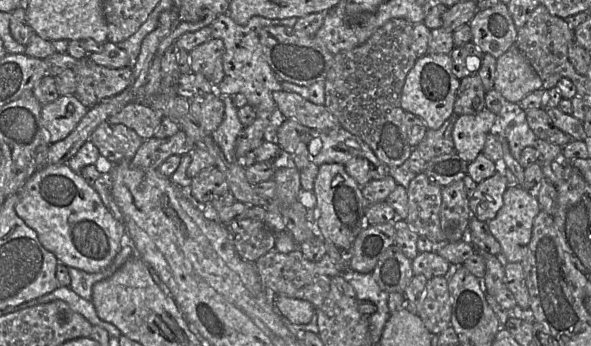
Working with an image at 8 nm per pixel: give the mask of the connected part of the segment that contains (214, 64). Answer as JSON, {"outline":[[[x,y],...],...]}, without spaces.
{"outline":[[[211,38],[190,52],[192,72],[203,75],[212,85],[217,86],[224,78],[224,43]]]}

